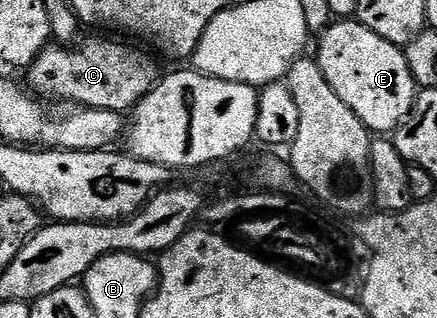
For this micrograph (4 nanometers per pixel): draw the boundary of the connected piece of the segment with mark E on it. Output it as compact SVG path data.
M336 20L319 35L320 47L314 51L314 57L320 63L322 76L338 92L338 100L362 120L369 132L388 136L406 120L416 103L418 87L406 64L403 49L390 40L382 40L378 32L370 32L361 22L355 20Z

